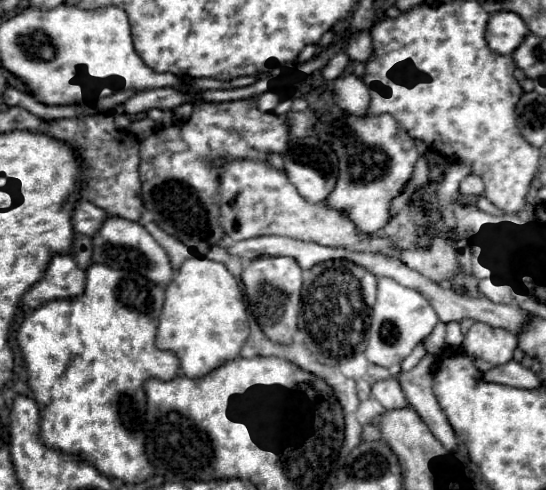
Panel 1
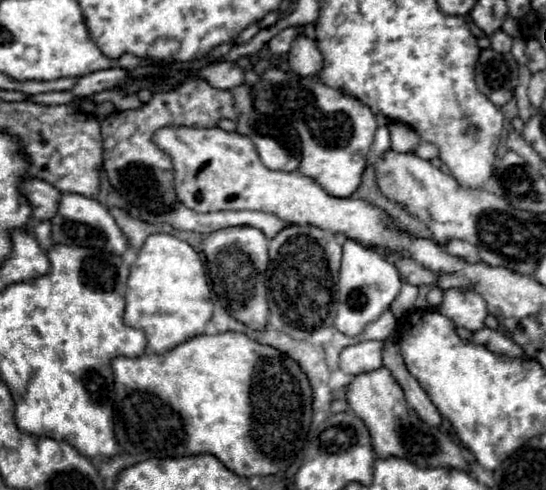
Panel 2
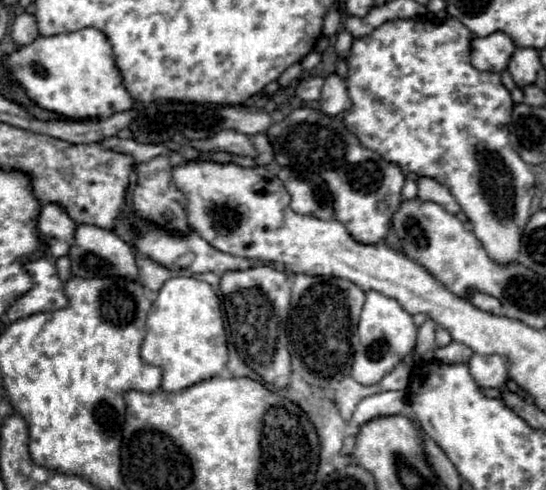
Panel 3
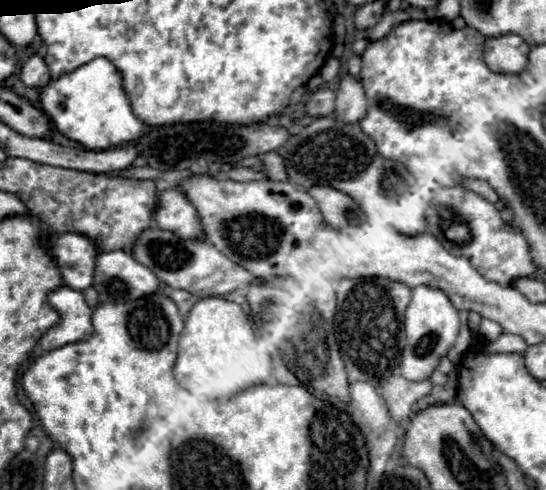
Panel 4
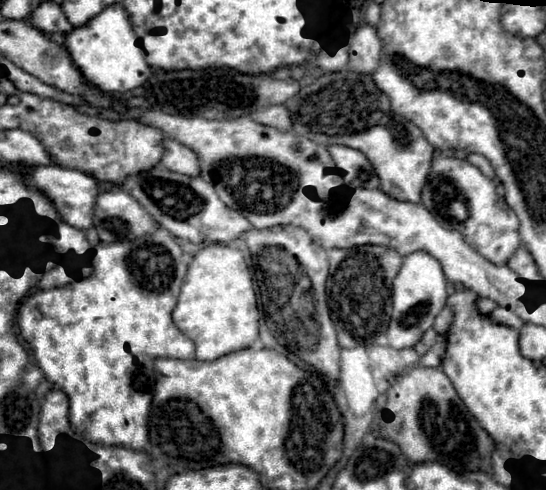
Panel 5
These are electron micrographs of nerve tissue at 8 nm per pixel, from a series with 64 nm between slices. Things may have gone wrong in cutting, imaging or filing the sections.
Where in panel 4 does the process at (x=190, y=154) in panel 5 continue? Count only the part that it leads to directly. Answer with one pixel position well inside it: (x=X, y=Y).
(x=177, y=214)

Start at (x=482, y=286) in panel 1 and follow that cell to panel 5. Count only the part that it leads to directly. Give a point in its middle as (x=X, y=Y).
(x=522, y=262)

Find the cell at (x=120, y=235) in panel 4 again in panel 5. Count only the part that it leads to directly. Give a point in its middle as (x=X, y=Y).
(x=112, y=151)

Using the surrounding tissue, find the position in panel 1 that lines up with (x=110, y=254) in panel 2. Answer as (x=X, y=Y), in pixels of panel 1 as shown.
(x=145, y=273)

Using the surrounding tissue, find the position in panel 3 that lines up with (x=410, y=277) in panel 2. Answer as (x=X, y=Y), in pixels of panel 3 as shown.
(x=429, y=332)

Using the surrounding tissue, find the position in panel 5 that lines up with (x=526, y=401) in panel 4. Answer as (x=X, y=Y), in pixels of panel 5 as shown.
(x=511, y=378)

